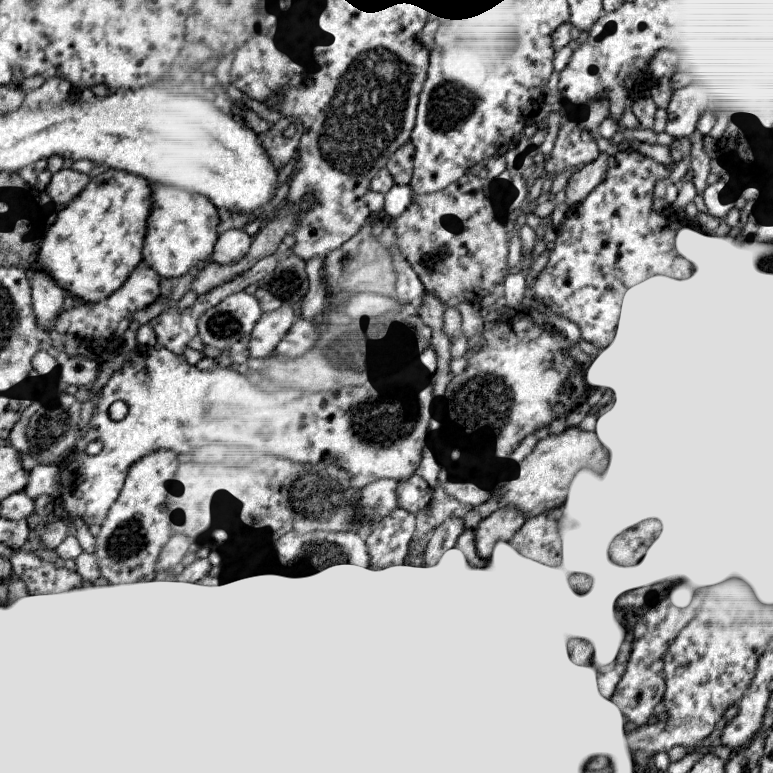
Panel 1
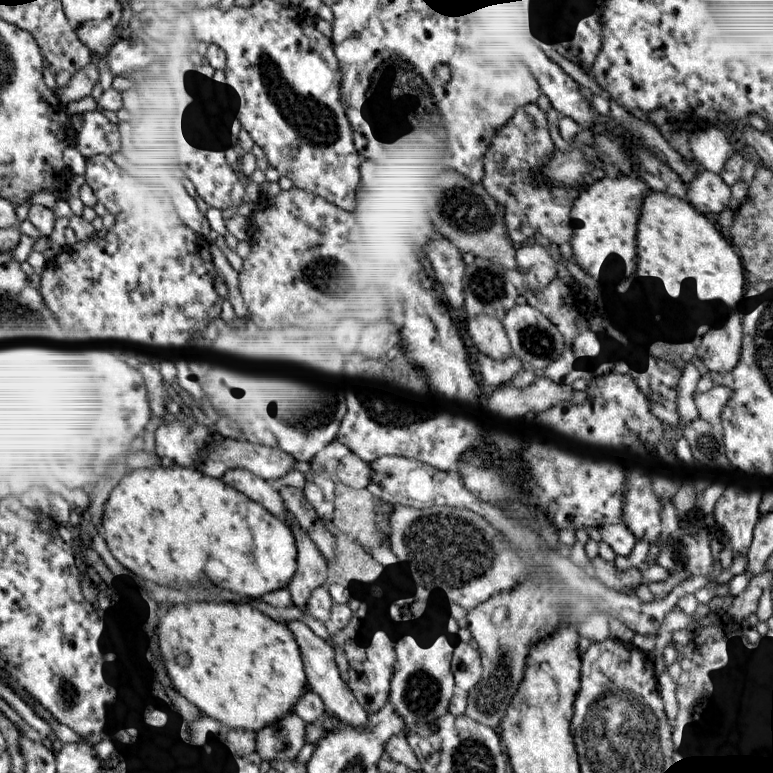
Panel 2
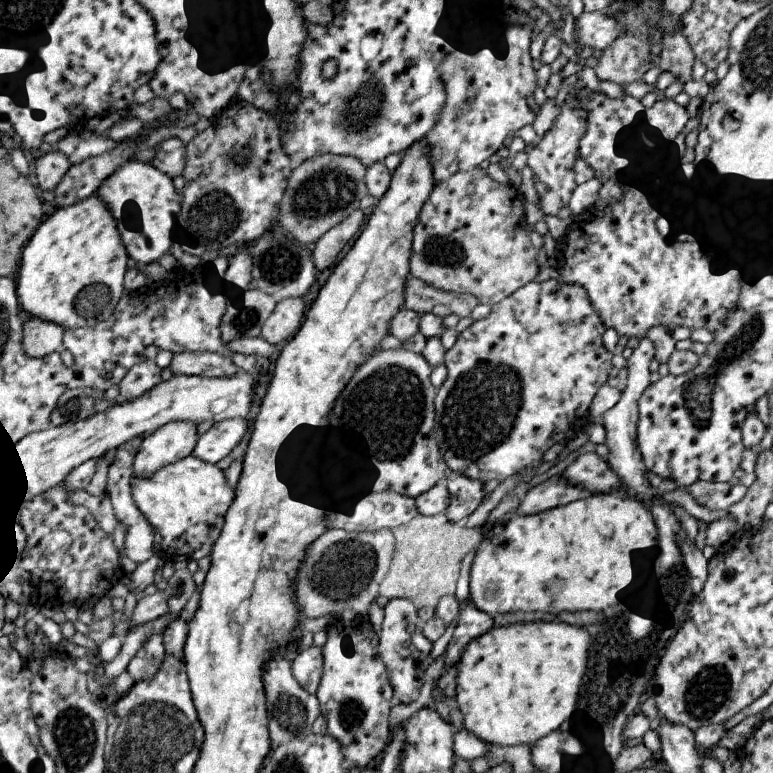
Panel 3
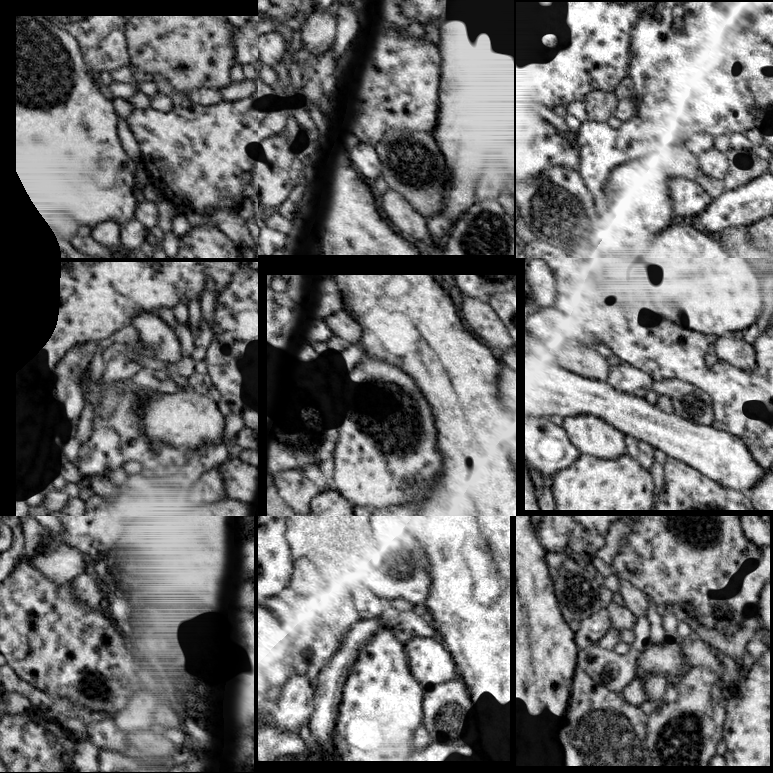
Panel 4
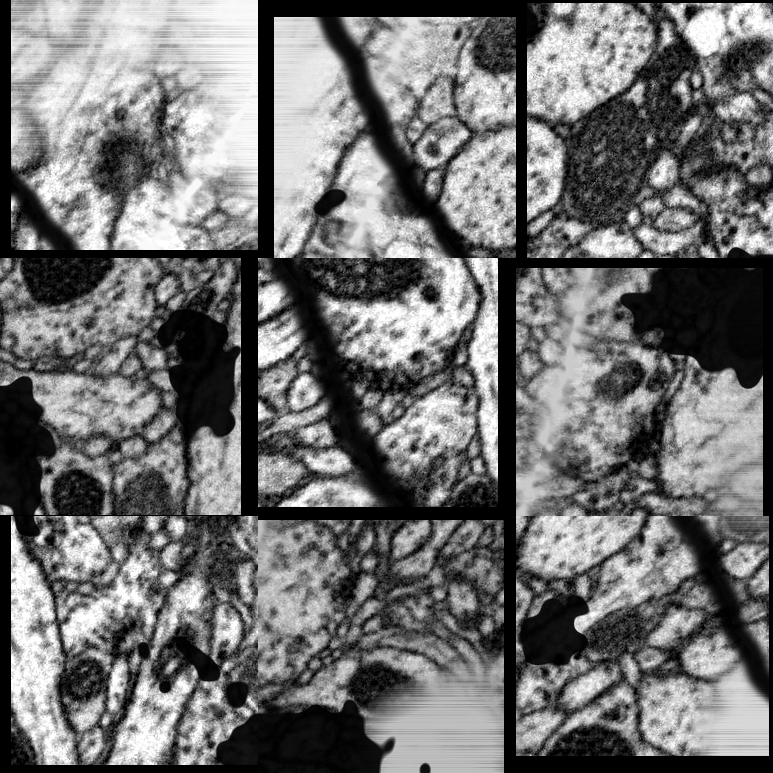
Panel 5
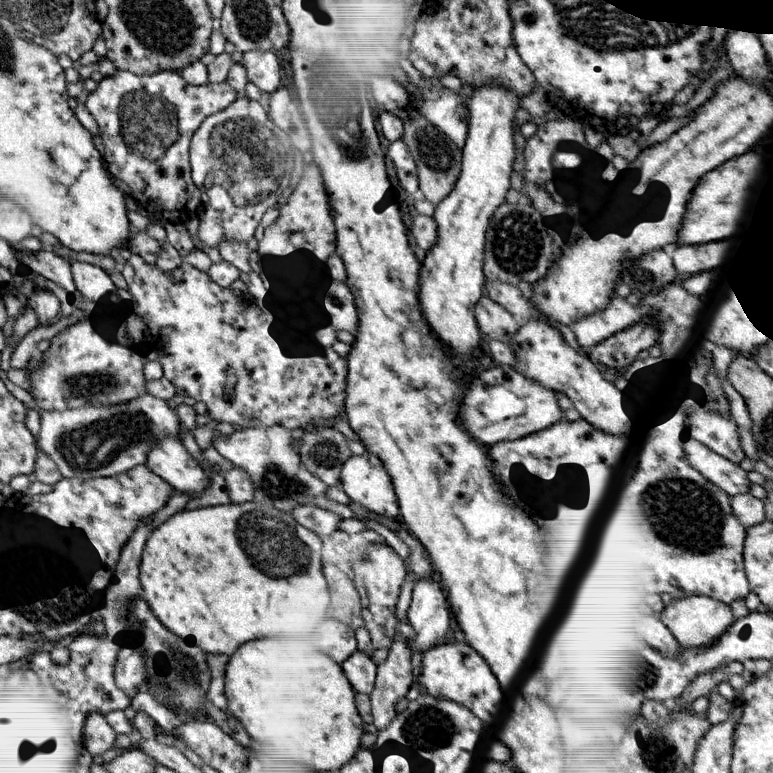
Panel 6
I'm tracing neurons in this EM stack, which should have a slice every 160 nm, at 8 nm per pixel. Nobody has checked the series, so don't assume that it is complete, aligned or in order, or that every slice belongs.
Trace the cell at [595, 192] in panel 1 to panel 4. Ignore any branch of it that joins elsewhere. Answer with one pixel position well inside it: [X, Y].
[82, 304]

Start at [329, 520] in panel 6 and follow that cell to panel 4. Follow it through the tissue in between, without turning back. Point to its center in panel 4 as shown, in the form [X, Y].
[330, 506]

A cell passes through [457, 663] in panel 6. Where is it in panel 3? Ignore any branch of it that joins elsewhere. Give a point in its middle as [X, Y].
[307, 667]

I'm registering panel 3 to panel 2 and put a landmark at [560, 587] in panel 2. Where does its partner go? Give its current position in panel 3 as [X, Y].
[215, 606]

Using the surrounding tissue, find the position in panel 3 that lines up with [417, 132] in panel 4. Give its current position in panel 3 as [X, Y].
[335, 147]

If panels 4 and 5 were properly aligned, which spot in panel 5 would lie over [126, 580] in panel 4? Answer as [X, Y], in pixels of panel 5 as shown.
[682, 68]

